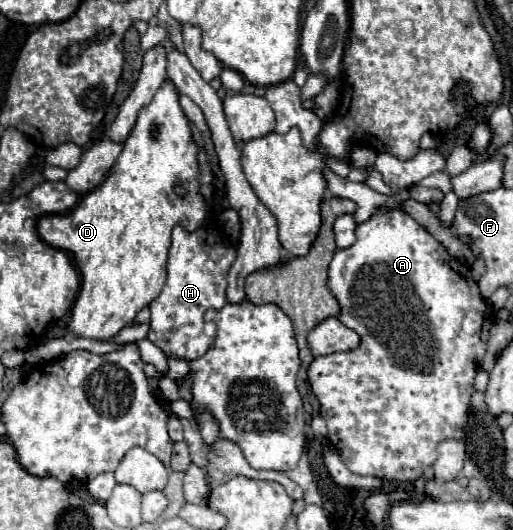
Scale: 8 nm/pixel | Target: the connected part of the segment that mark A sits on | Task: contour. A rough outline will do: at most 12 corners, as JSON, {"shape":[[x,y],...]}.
{"shape":[[404,211],[334,253],[360,335],[312,361],[354,475],[414,483],[462,439],[494,323]]}

